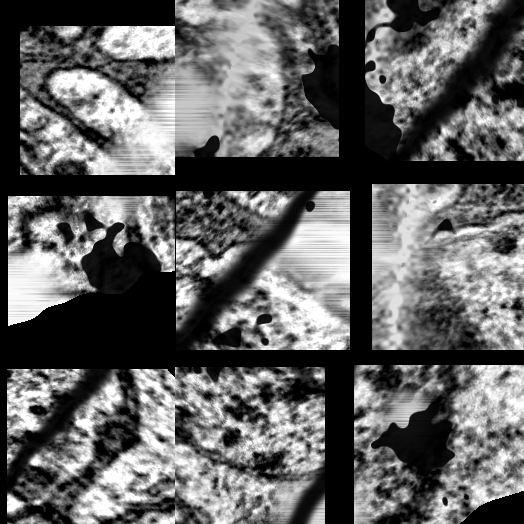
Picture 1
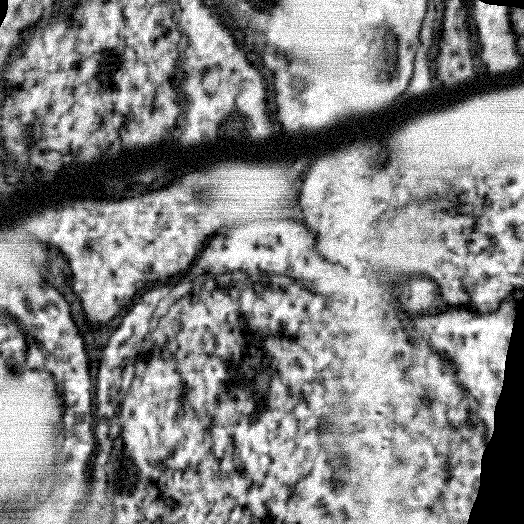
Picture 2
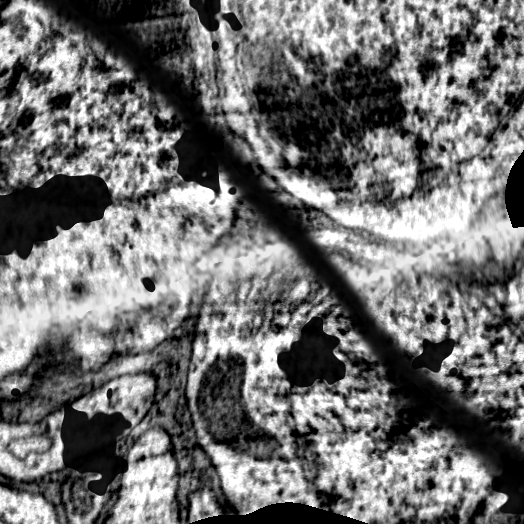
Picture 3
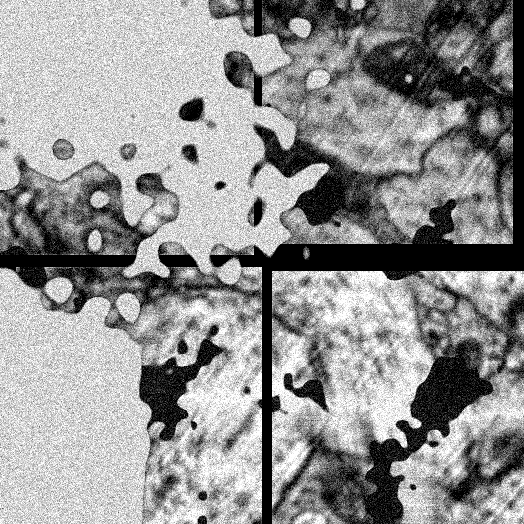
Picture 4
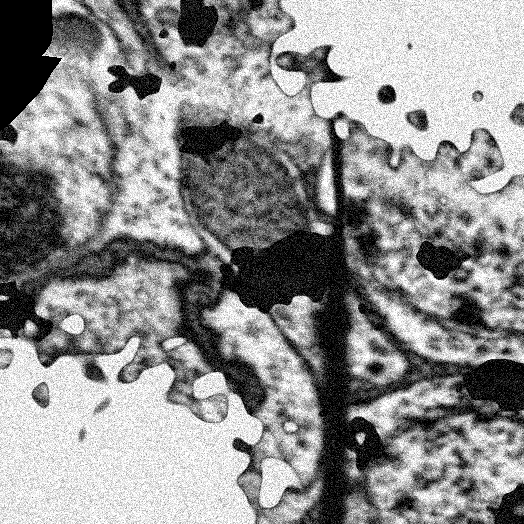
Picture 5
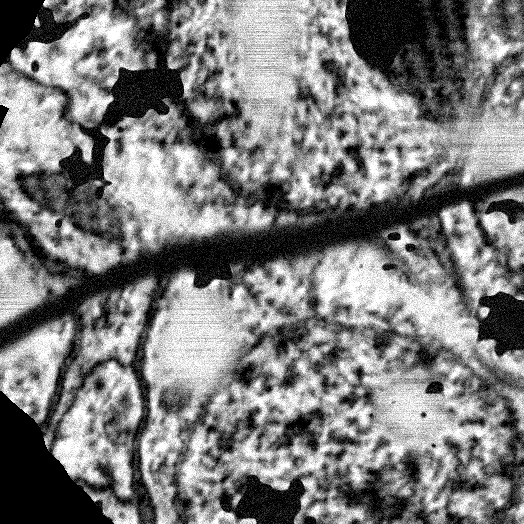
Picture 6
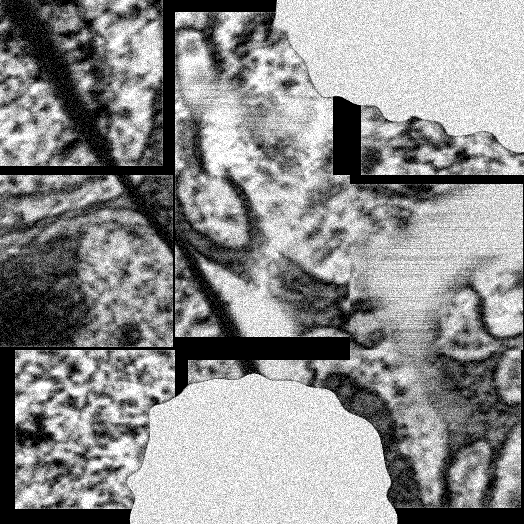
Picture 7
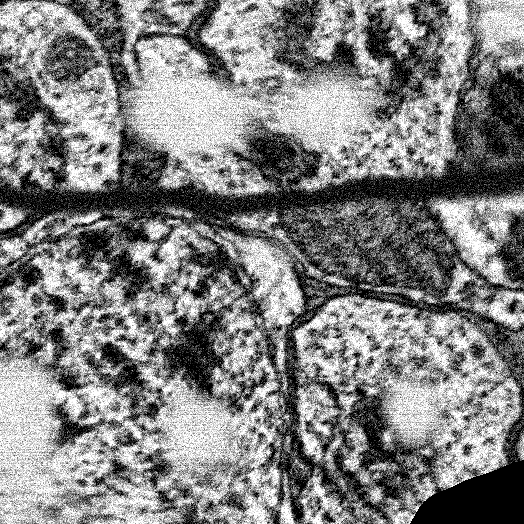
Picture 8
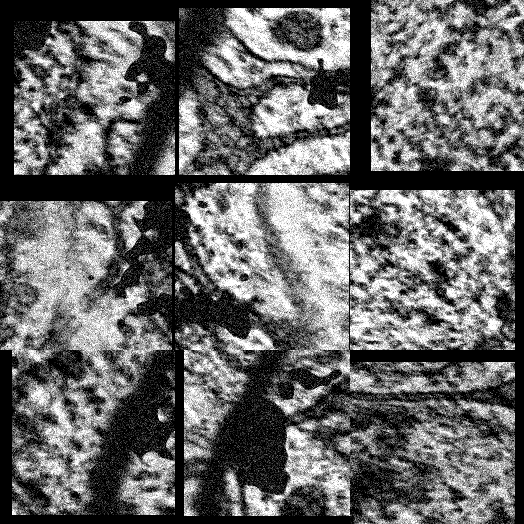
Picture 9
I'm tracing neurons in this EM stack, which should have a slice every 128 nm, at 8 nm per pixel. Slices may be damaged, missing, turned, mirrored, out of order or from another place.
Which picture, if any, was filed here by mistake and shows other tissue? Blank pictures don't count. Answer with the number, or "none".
4

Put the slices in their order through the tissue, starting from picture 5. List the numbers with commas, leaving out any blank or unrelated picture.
5, 8, 2, 9, 7, 6, 1, 3

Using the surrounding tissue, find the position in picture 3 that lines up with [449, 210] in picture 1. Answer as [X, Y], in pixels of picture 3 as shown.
[251, 145]

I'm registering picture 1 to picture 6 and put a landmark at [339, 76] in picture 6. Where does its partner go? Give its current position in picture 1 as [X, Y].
[501, 316]

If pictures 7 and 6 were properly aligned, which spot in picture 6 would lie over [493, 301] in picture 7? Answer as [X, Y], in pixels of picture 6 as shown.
[122, 354]

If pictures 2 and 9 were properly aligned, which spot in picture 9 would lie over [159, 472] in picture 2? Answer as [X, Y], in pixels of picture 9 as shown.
[390, 445]

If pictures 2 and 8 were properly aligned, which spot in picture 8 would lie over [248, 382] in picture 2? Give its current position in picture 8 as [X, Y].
[179, 342]

